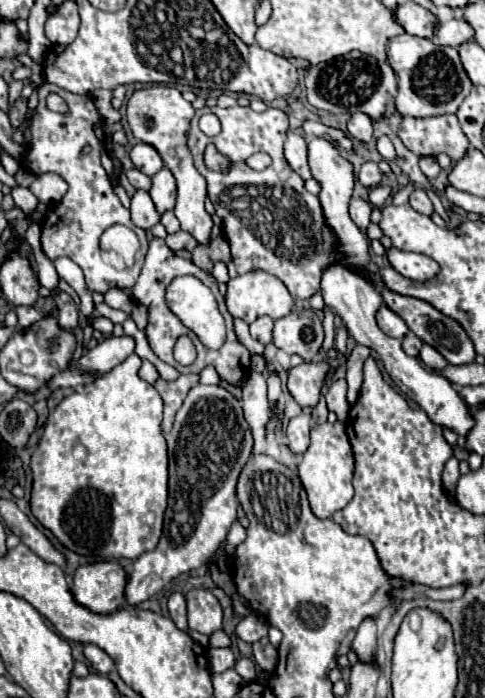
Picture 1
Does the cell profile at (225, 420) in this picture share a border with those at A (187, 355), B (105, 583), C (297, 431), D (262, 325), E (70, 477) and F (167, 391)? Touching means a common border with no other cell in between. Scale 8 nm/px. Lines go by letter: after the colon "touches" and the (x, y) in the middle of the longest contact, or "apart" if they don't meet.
A: apart
B: touches (124, 589)
C: apart
D: apart
E: touches (167, 501)
F: touches (180, 407)

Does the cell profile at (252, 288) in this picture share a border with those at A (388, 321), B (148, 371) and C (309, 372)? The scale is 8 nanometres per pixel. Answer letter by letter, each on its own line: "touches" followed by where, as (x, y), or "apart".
A: apart
B: apart
C: apart

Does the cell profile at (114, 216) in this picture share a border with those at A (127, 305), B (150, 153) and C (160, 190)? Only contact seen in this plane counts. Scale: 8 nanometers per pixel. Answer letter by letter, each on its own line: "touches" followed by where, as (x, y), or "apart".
A: touches (116, 287)
B: apart
C: apart

